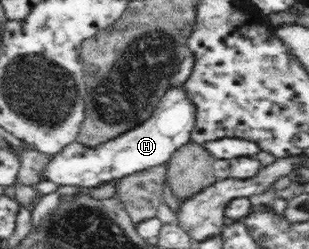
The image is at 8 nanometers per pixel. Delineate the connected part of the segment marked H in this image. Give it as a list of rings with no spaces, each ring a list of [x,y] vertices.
[[[184,84],[170,86],[157,104],[150,118],[115,139],[100,143],[95,148],[78,141],[67,145],[44,167],[42,180],[50,180],[59,186],[94,188],[148,168],[166,165],[172,154],[190,141],[196,125],[197,107],[188,97]]]

